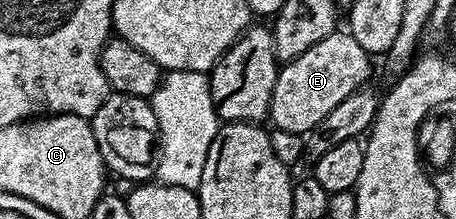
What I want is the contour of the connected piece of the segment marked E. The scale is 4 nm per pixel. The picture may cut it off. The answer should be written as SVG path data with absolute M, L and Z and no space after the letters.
M337 29L330 37L310 45L302 57L291 59L277 70L274 93L270 101L271 126L277 131L306 136L315 130L328 113L334 112L346 97L350 97L369 81L373 60L366 49L354 41L351 33Z

